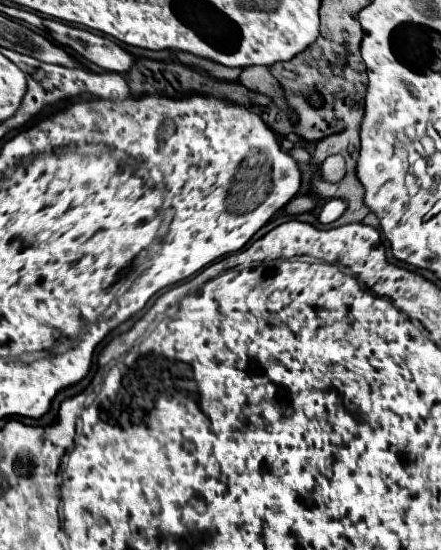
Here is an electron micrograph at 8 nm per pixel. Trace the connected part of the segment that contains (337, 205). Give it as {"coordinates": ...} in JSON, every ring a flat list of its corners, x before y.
{"coordinates":[[334,198,330,199,323,206,322,210,318,216,319,222,321,224,331,224,331,222,335,222,345,212,346,204,343,200]]}

